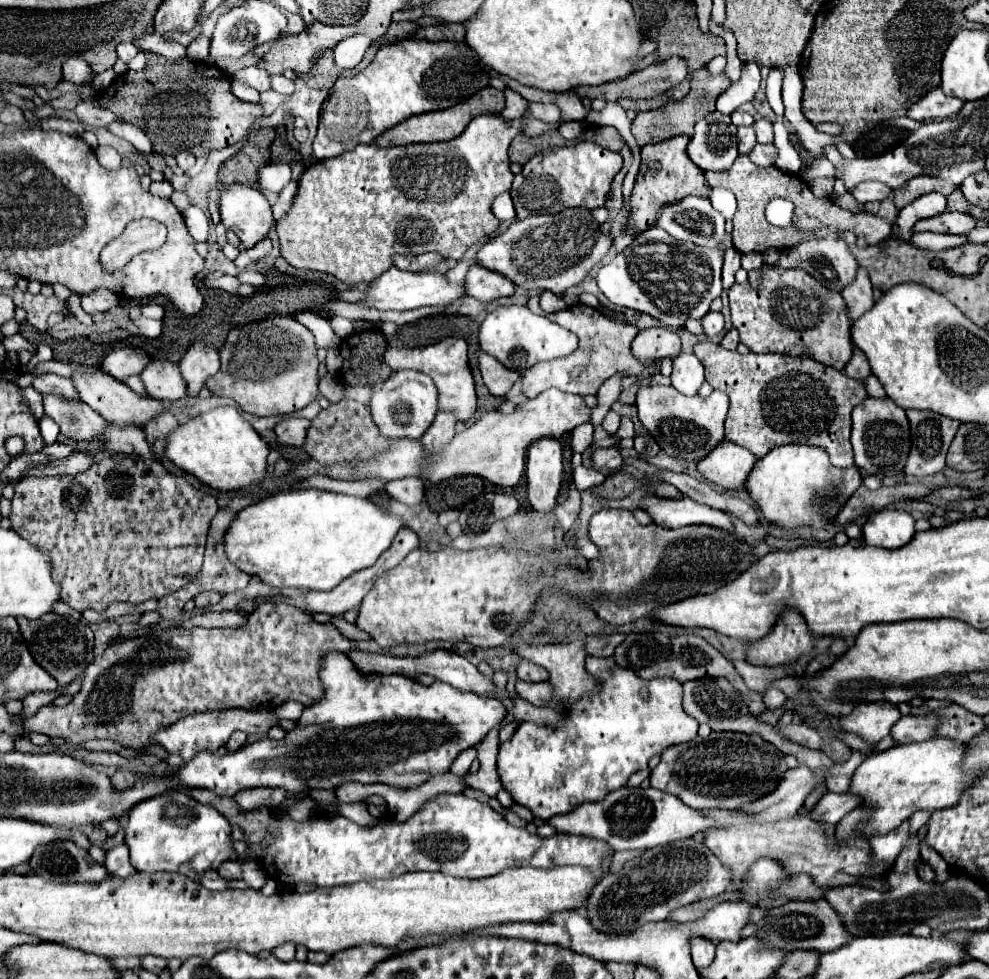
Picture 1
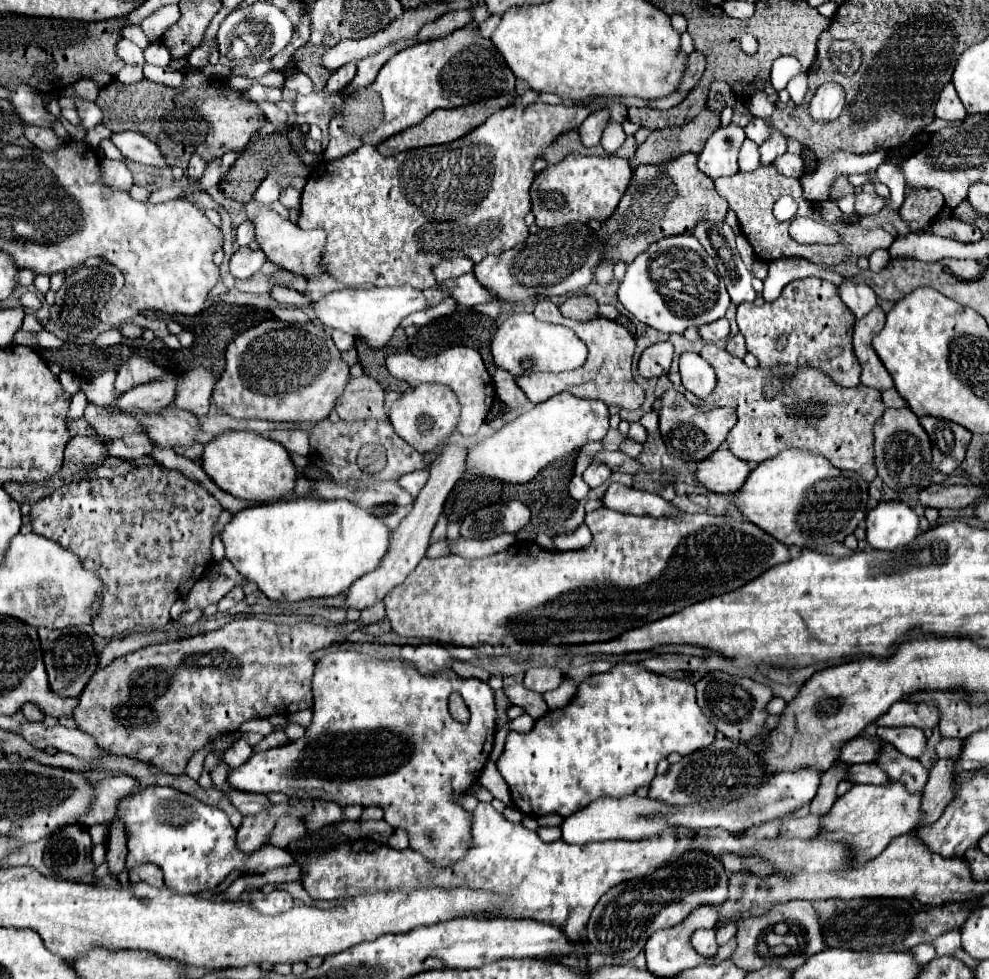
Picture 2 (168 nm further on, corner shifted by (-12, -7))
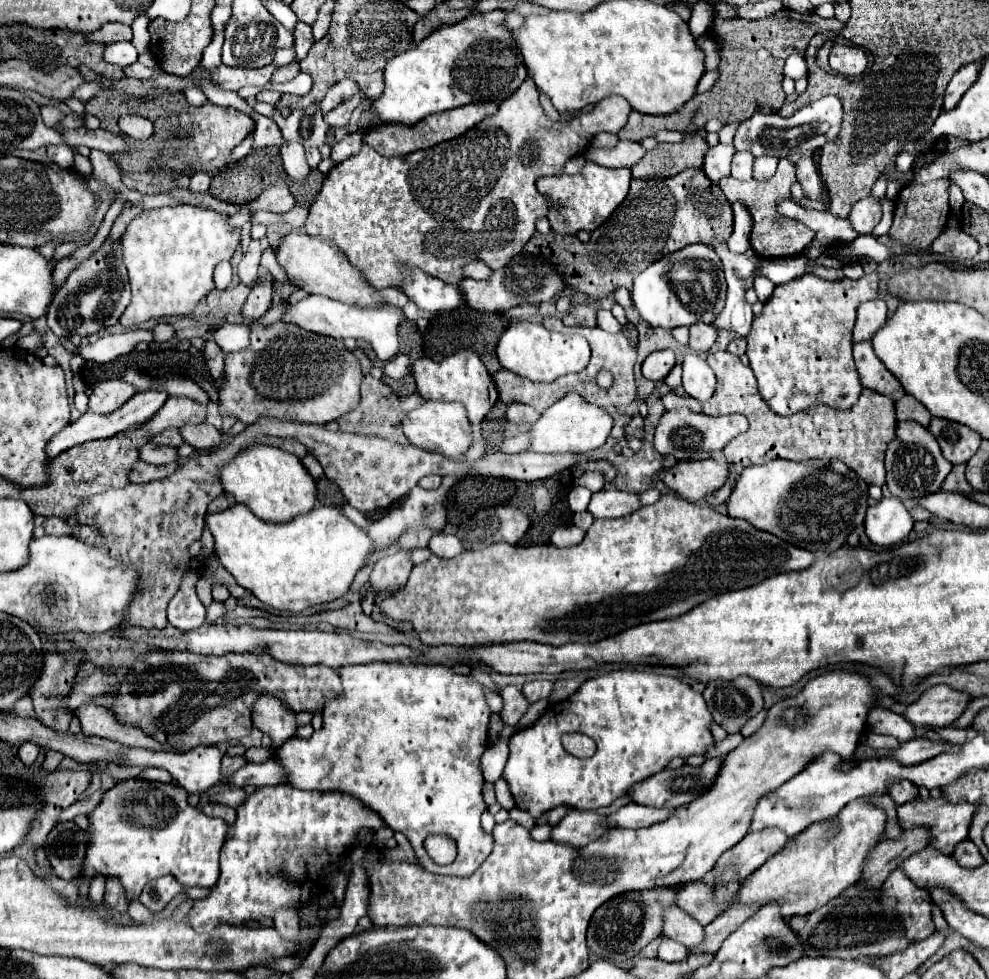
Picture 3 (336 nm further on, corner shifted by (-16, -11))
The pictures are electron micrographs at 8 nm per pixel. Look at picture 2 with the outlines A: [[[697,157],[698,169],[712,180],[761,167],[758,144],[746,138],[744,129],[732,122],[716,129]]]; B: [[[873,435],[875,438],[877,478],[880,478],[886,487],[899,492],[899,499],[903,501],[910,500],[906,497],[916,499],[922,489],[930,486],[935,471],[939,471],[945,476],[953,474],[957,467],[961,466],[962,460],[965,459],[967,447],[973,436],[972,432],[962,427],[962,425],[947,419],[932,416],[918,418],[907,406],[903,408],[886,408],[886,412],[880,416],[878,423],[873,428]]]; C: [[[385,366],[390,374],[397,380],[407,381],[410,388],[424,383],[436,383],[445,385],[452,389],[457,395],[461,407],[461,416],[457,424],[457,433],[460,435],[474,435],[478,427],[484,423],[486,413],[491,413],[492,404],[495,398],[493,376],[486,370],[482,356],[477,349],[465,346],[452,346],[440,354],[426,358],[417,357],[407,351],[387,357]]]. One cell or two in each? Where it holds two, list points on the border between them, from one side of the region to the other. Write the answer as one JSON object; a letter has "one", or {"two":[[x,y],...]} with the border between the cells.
{"A":{"two":[[746,139],[739,146],[737,156],[739,170]]},"B":{"two":[[919,418],[919,423],[929,438],[932,464],[936,470]]},"C":"one"}

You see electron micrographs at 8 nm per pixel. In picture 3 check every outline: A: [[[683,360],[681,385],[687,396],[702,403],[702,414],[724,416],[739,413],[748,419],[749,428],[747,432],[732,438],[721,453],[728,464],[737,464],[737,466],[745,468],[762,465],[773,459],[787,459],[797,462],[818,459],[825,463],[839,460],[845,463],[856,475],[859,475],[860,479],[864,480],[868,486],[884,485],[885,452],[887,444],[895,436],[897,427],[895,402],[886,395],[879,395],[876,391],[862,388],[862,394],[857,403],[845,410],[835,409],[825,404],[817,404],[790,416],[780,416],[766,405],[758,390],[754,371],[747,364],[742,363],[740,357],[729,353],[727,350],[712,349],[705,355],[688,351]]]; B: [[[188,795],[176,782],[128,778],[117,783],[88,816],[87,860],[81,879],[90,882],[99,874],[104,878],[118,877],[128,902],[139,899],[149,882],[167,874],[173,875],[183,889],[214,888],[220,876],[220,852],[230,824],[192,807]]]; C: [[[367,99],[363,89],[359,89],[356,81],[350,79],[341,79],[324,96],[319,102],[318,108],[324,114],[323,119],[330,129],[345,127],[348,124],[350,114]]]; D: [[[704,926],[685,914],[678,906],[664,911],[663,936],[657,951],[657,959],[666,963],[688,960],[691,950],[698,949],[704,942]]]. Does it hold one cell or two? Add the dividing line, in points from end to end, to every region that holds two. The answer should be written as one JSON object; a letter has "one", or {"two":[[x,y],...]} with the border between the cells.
{"A":{"two":[[704,355],[704,360],[713,370],[716,385],[712,394],[702,403]]},"B":"one","C":{"two":[[359,90],[350,98],[343,100],[324,114]]},"D":{"two":[[663,936],[668,936],[690,950]]}}

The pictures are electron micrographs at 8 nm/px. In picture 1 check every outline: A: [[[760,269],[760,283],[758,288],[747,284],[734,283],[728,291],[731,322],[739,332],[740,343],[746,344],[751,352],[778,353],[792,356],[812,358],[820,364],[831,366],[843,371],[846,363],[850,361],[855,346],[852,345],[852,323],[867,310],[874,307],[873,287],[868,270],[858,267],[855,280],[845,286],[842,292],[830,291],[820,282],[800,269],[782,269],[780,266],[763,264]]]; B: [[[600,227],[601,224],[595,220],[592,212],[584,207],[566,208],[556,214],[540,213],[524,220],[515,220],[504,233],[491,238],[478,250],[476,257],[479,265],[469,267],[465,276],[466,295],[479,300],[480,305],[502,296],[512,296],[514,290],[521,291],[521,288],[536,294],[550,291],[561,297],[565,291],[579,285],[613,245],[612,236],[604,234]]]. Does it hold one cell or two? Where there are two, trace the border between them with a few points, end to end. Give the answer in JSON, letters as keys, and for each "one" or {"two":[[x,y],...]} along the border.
{"A":{"two":[[841,293],[847,308],[851,323]]},"B":{"two":[[478,265],[502,273],[518,289]]}}

